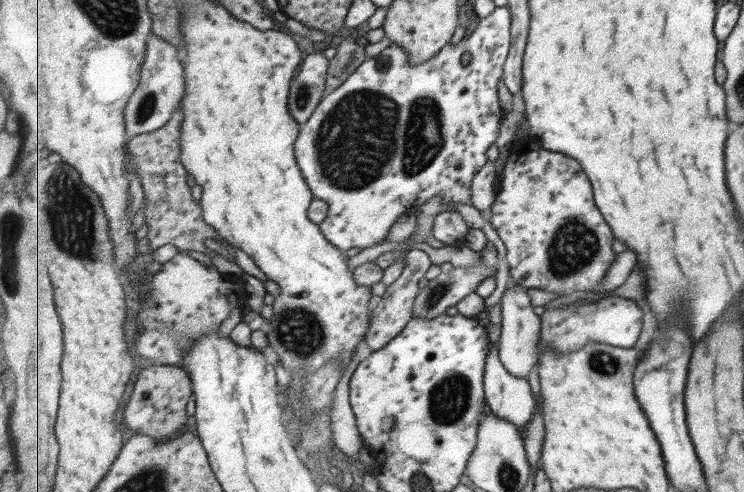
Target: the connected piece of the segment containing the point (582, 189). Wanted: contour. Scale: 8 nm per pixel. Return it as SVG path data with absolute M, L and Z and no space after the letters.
M519 149L517 158L509 158L501 190L493 204L489 218L500 239L506 246L506 259L511 279L527 288L539 288L550 292L573 292L592 295L592 290L603 281L617 253L613 252L616 237L605 222L604 215L594 198L594 185L583 171L582 164L574 157L545 149Z

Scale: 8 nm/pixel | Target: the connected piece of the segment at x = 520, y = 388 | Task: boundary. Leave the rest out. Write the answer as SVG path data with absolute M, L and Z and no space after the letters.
M498 346L489 348L486 368L486 399L495 416L519 426L523 435L525 428L535 416L535 394L527 377L518 377L503 366L499 360Z

